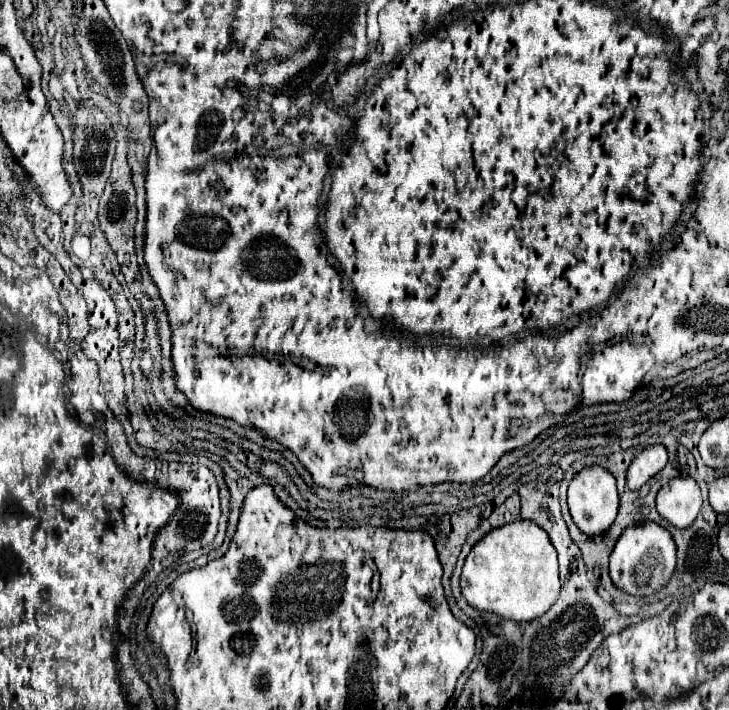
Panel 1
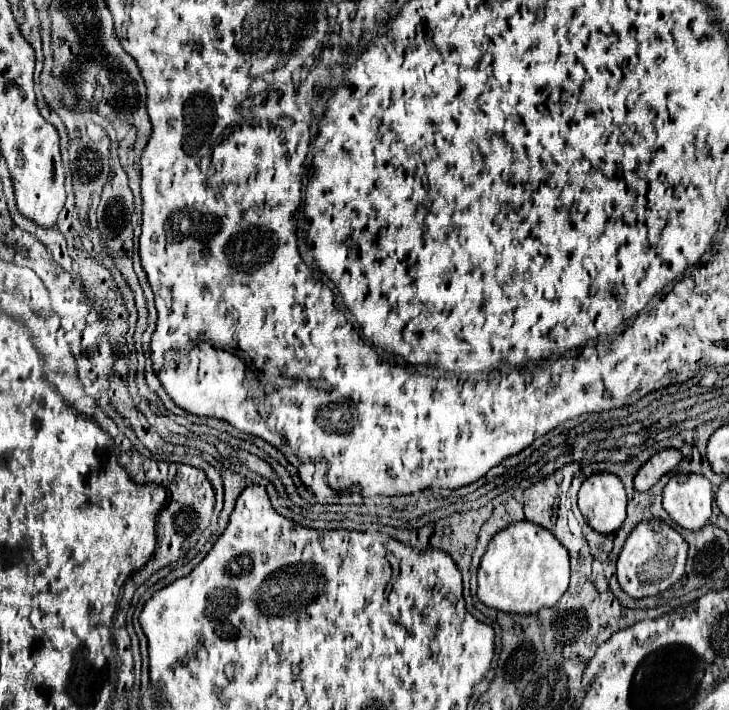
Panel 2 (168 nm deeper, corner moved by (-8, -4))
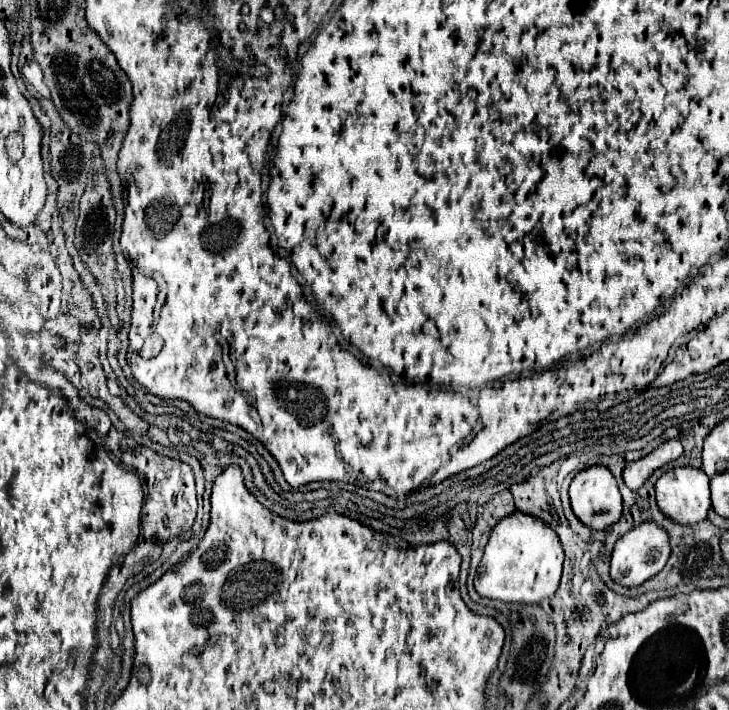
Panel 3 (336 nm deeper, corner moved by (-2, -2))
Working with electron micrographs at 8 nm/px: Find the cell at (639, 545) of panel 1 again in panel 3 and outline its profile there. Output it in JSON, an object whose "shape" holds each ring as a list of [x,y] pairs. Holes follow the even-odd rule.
{"shape":[[[653,520],[637,524],[625,536],[621,536],[611,554],[611,578],[625,588],[637,588],[655,574],[659,574],[671,556],[669,534]]]}

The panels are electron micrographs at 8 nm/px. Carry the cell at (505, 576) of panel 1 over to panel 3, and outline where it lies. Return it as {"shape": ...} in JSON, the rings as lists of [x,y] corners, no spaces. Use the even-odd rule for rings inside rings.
{"shape":[[[517,510],[515,514],[503,518],[495,530],[491,530],[491,538],[485,546],[475,576],[475,590],[483,598],[517,604],[539,604],[543,598],[553,596],[559,588],[561,568],[563,548],[555,530],[543,520]]]}

